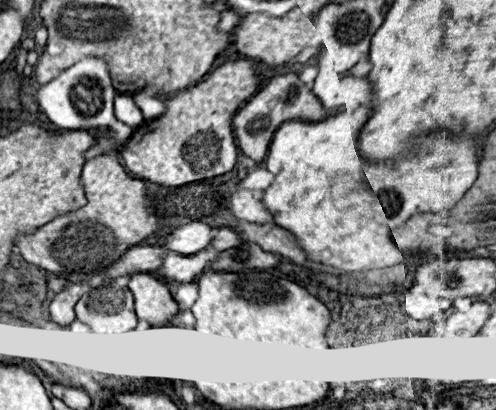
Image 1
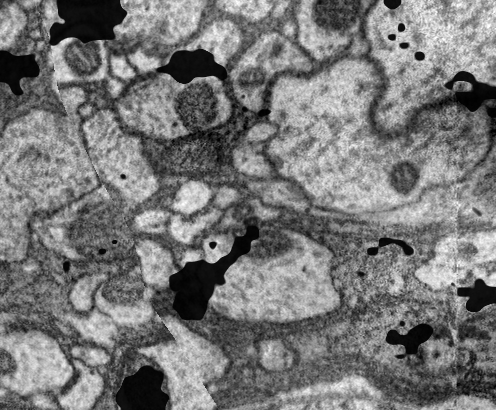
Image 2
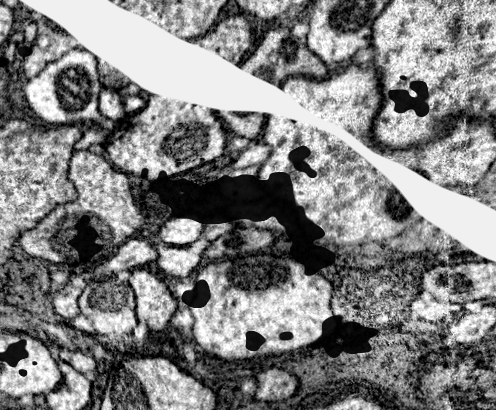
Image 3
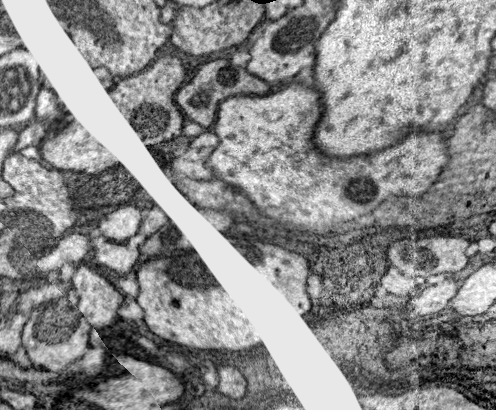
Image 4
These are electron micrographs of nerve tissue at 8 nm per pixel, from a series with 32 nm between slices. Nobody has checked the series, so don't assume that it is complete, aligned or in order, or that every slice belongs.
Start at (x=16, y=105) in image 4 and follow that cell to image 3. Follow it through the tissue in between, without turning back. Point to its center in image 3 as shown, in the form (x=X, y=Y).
(x=70, y=91)

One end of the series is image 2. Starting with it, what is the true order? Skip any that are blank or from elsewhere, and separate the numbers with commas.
2, 1, 3, 4

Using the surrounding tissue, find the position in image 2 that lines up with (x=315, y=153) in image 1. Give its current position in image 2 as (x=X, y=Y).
(x=316, y=103)

